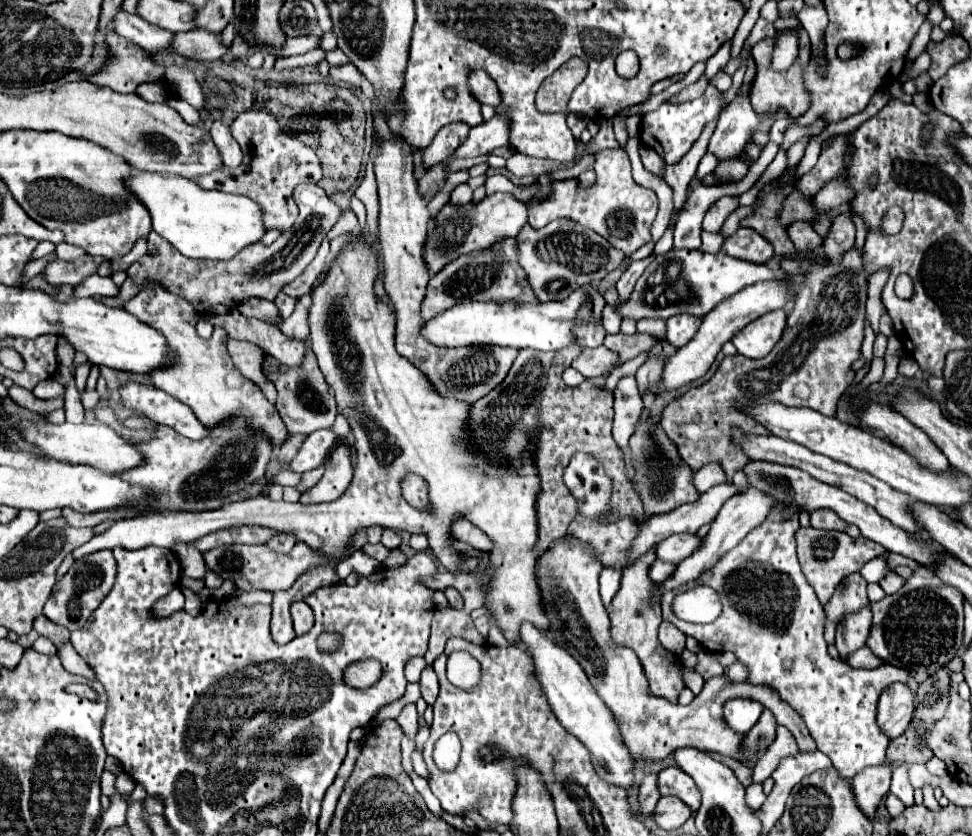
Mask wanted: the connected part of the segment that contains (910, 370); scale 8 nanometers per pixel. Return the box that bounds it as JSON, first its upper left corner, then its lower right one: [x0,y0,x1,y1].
[898,356,920,378]

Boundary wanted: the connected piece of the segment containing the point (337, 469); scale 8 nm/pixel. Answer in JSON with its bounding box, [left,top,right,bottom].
[302,444,352,504]

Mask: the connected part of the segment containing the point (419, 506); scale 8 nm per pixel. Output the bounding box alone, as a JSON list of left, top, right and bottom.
[400,474,432,510]

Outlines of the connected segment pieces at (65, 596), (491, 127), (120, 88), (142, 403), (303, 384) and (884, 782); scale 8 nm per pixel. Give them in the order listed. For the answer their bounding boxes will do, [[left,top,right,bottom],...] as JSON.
[[44,550,116,630],[454,114,510,158],[88,32,164,94],[120,380,206,440],[264,348,336,434],[852,764,892,820]]

